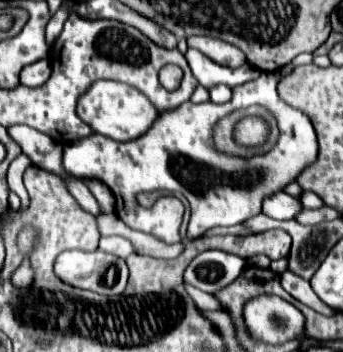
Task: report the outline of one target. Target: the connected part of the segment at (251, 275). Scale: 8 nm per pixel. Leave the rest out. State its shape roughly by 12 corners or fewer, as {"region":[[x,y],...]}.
{"region":[[246,266],[231,286],[213,292],[231,318],[253,294],[287,300],[279,274]]}

